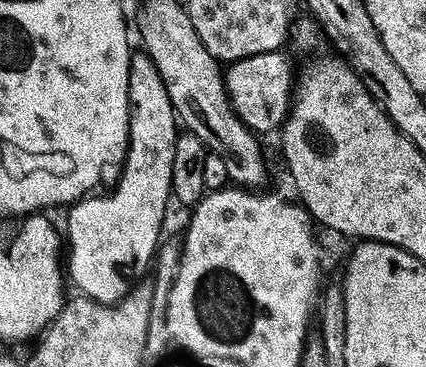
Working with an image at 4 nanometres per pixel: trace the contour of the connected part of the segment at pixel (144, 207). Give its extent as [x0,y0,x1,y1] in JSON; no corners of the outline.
[64,53,180,303]

